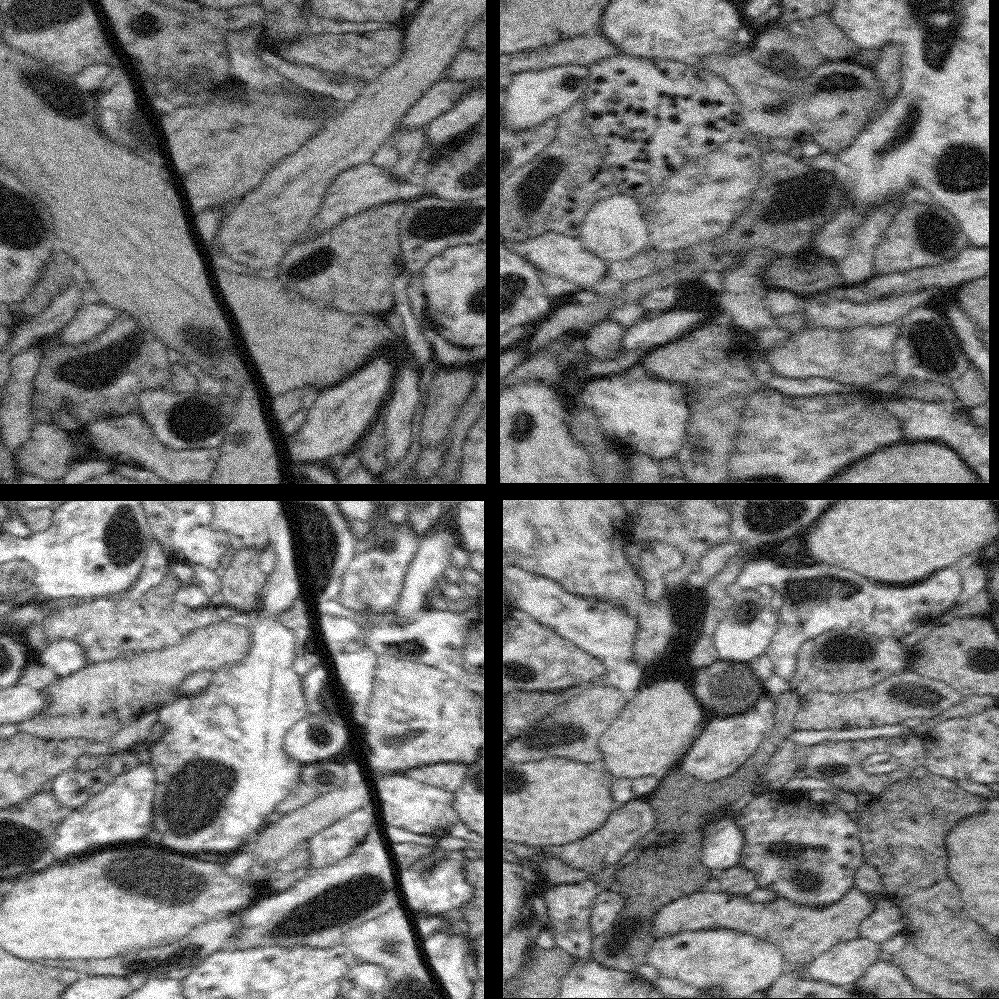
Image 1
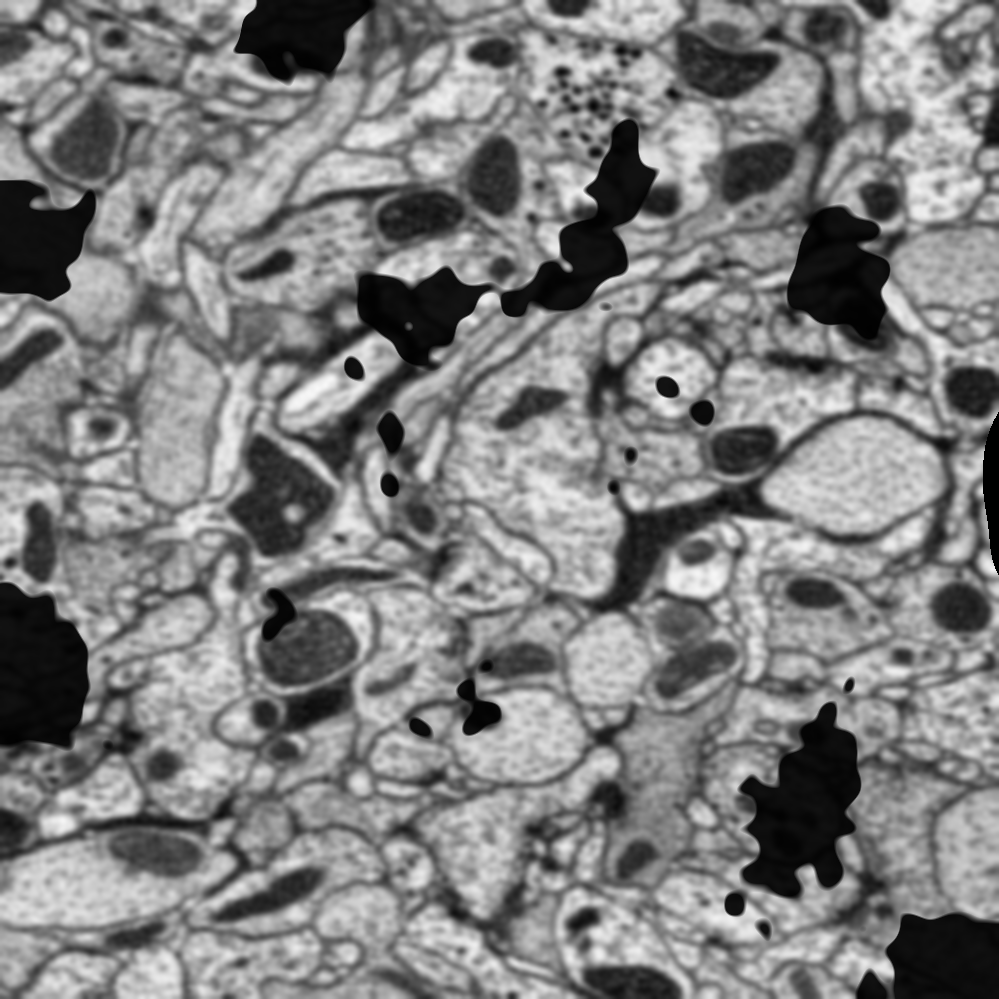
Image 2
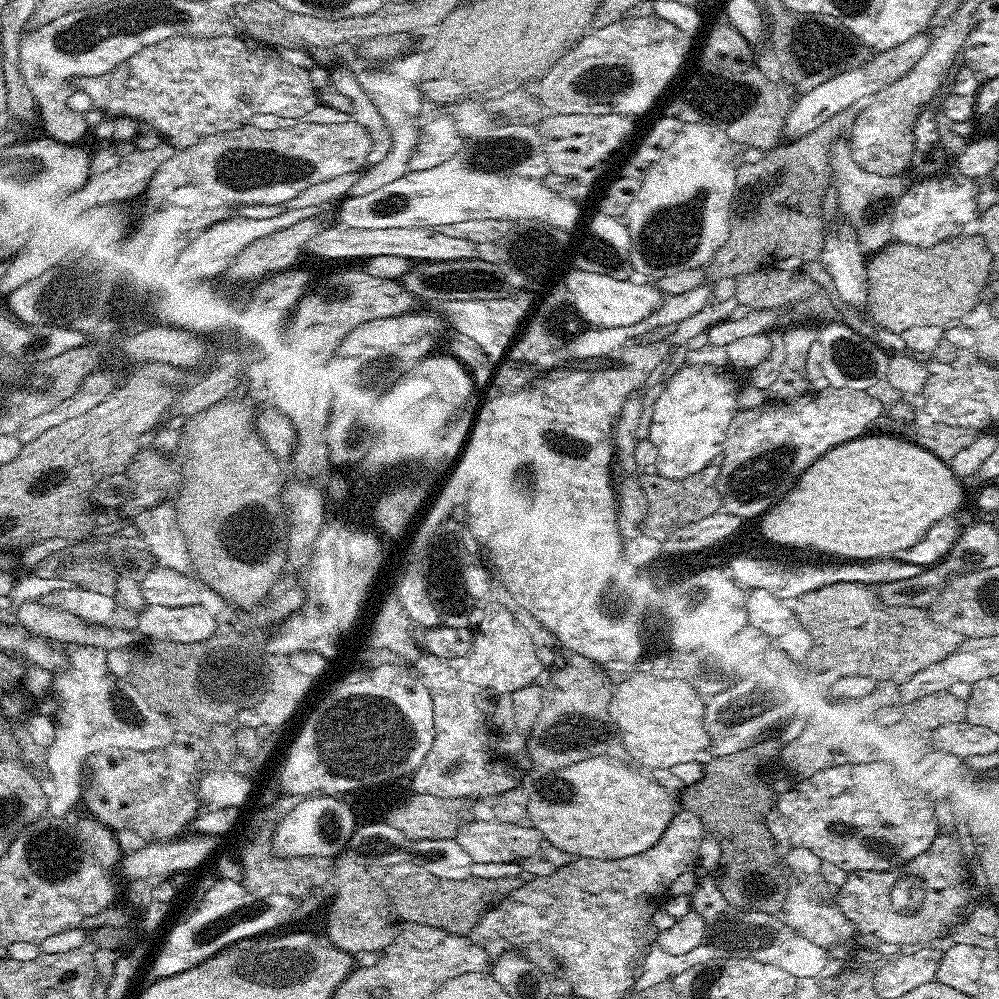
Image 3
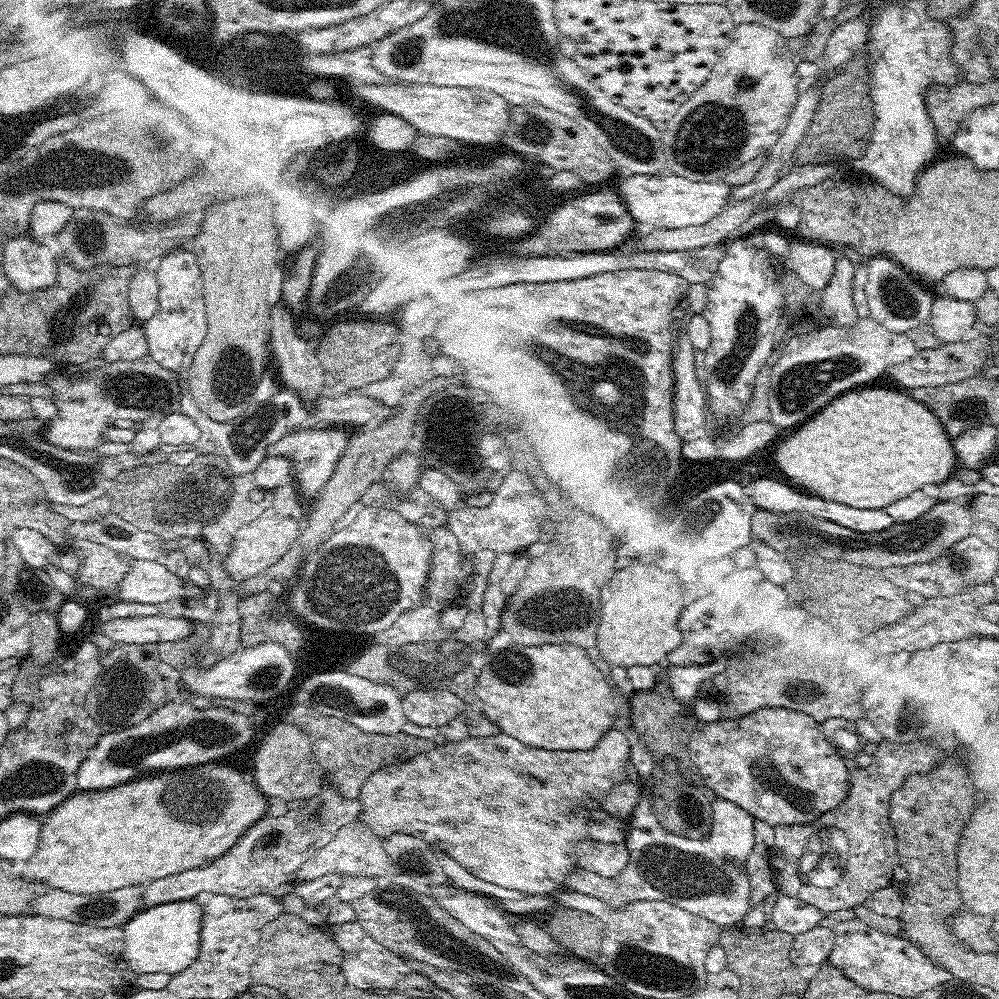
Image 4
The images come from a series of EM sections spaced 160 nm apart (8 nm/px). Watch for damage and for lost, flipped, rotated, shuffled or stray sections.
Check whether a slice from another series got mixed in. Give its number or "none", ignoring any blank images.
none

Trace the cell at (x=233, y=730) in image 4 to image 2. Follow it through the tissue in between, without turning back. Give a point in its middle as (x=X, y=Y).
(x=108, y=792)

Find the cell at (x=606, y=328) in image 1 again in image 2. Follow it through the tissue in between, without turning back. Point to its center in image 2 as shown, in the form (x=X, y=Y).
(x=624, y=336)

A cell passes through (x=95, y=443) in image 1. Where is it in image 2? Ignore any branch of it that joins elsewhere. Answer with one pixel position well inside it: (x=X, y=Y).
(x=117, y=469)

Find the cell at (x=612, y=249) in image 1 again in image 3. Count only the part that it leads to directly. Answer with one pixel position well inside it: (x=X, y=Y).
(x=485, y=185)

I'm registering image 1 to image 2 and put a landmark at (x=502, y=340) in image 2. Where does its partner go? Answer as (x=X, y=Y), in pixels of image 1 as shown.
(x=506, y=348)

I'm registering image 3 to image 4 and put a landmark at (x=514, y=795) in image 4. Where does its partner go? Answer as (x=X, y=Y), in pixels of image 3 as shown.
(x=605, y=908)

